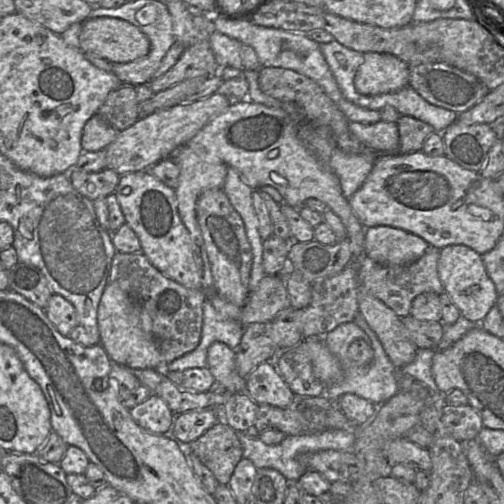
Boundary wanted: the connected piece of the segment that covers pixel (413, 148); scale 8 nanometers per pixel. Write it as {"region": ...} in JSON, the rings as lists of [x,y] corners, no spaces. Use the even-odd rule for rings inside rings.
{"region":[[[400,116],[396,125],[399,132],[398,154],[401,155],[421,151],[425,140],[434,133],[429,124],[409,116]]]}

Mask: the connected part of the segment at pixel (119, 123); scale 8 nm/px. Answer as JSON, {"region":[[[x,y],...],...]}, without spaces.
{"region":[[[124,85],[111,91],[96,114],[118,131],[133,125],[139,119],[135,86]]]}

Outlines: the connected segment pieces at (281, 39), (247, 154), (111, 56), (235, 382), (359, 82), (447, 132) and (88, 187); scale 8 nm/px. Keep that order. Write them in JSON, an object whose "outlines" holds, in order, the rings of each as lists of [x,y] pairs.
{"outlines":[[[[214,13],[214,26],[217,32],[234,38],[251,46],[259,59],[261,67],[279,67],[291,69],[315,81],[343,112],[349,122],[375,124],[381,120],[380,113],[359,107],[348,101],[341,93],[337,82],[320,50],[317,42],[310,39],[306,33],[283,30],[256,25],[251,20],[227,20]]],[[[232,102],[222,114],[203,127],[182,145],[208,163],[223,162],[238,171],[253,190],[263,186],[275,188],[284,203],[292,208],[303,207],[307,199],[324,202],[342,221],[350,242],[352,262],[359,267],[364,259],[365,228],[344,197],[338,177],[307,148],[299,137],[299,126],[283,109],[254,102]]],[[[114,17],[87,19],[79,35],[79,49],[110,63],[127,63],[150,52],[147,35],[132,23]]],[[[214,342],[208,348],[207,363],[207,367],[213,375],[216,387],[218,387],[219,390],[227,394],[245,392],[246,378],[241,377],[236,370],[235,350],[232,350],[222,342]]],[[[362,53],[364,61],[358,68],[354,85],[367,96],[395,93],[408,86],[409,65],[387,53]]],[[[454,122],[441,133],[445,156],[464,169],[480,172],[499,132],[495,125]]],[[[110,168],[95,173],[86,173],[73,169],[69,173],[69,180],[74,189],[91,201],[106,198],[114,193],[119,178],[120,175]]]]}

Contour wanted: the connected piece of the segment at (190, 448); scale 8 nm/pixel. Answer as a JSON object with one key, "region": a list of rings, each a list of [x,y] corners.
{"region":[[[221,419],[184,447],[186,452],[194,454],[212,472],[217,482],[222,485],[229,483],[236,465],[243,458],[238,433]]]}

